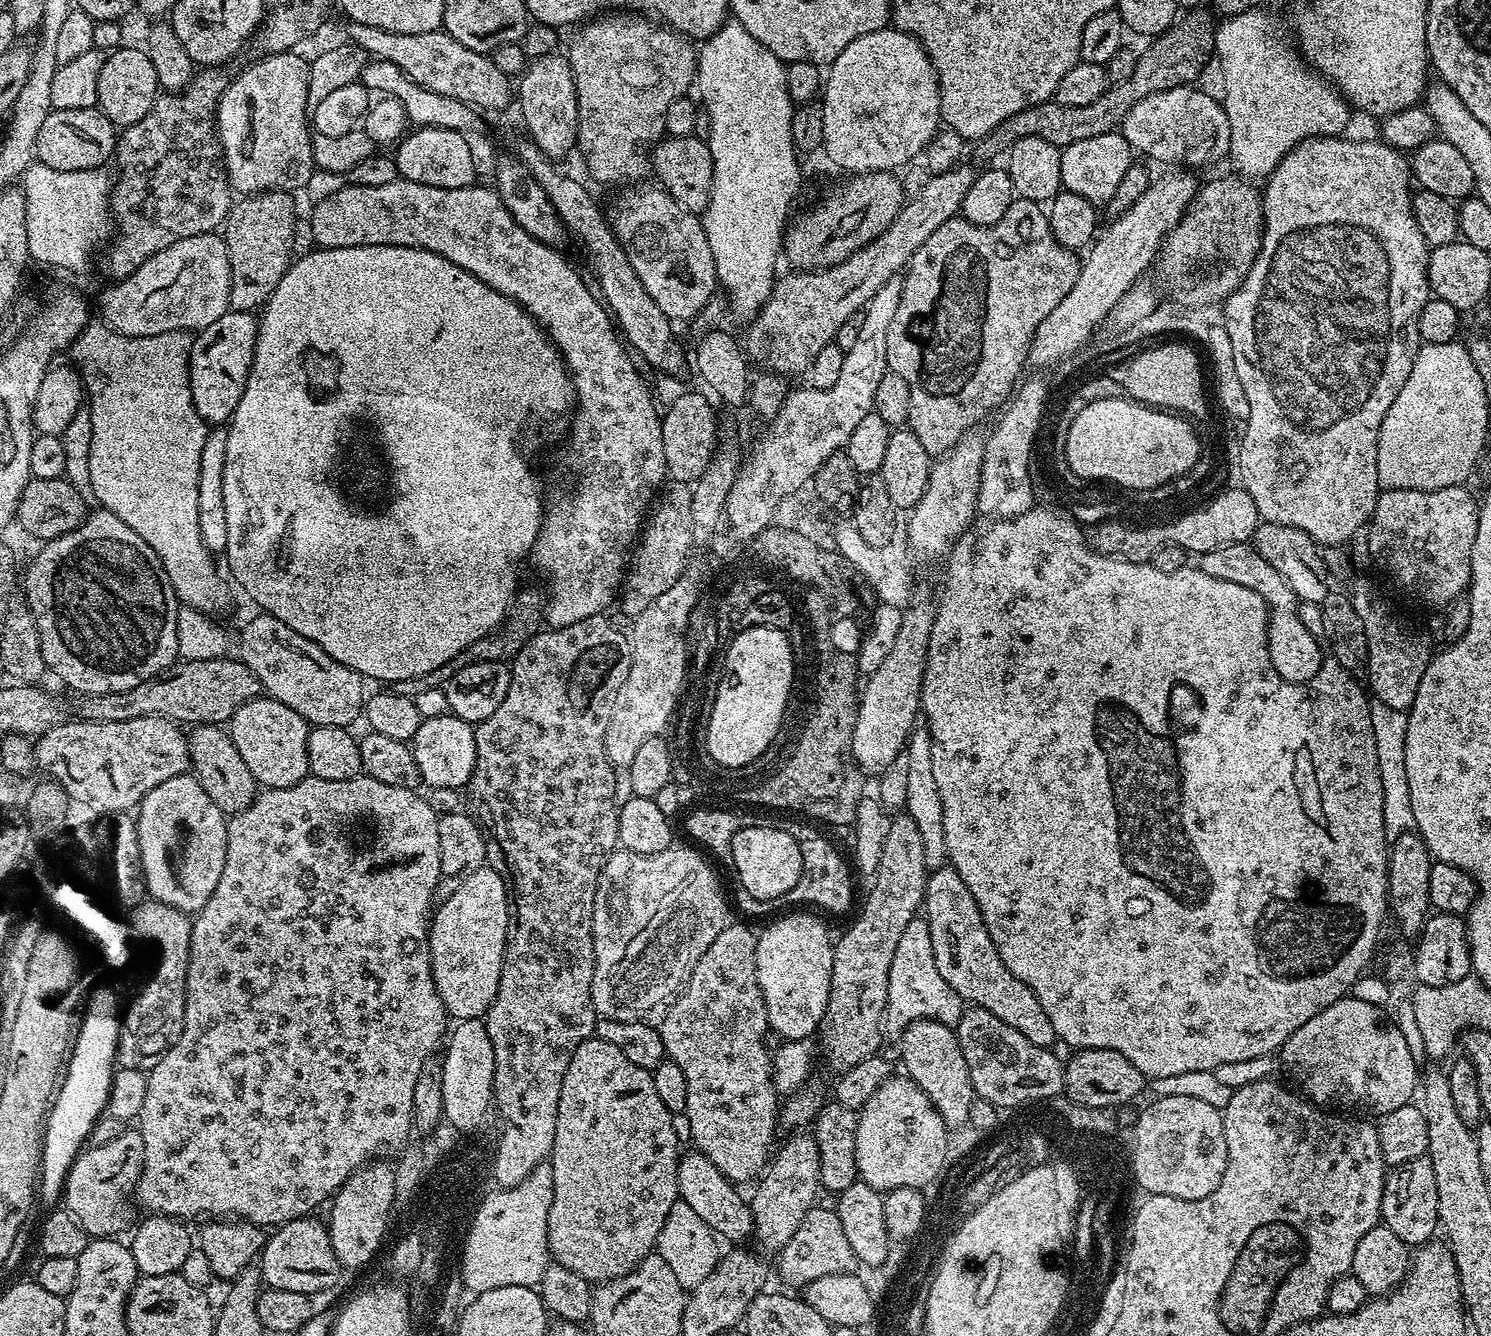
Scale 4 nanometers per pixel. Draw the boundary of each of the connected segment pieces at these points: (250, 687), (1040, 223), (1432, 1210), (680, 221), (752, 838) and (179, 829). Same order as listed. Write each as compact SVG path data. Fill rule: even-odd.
M219 656L213 660L180 660L171 664L165 672L142 682L125 692L111 692L101 696L79 697L80 705L75 714L81 721L86 720L129 720L143 716L165 716L184 726L215 724L224 726L232 715L246 702L261 695L258 678L238 658L228 660Z
M1019 198L1013 199L1010 210L1006 210L1006 214L1002 214L1002 218L994 222L994 226L978 226L969 220L957 218L950 222L942 222L942 226L938 226L938 230L934 230L934 234L930 234L930 238L926 238L922 246L918 246L902 276L904 289L901 301L886 335L886 362L888 371L898 374L898 378L902 378L906 386L910 386L910 414L907 427L918 438L918 442L922 442L929 456L939 458L956 447L971 433L968 431L975 424L982 423L991 414L992 408L998 407L1000 403L1003 405L1013 395L1017 387L1016 379L1019 378L1024 364L1029 363L1028 351L1032 348L1036 327L1040 325L1042 318L1046 318L1046 314L1050 314L1050 310L1054 310L1054 306L1058 306L1058 302L1062 302L1062 298L1066 298L1066 294L1070 294L1070 286L1074 286L1074 278L1078 278L1081 263L1081 257L1073 249L1056 241L1048 225L1045 209L1035 200Z
M1427 1155L1414 1158L1402 1166L1391 1169L1384 1177L1384 1193L1380 1203L1383 1227L1394 1230L1403 1244L1423 1246L1438 1232L1438 1188L1434 1186L1434 1166Z
M628 186L616 196L610 212L612 233L618 238L618 242L626 258L630 260L630 266L634 266L634 274L638 276L638 282L654 298L658 310L666 314L666 318L673 322L679 320L692 320L701 315L707 304L717 295L718 285L716 271L714 270L714 254L710 254L710 242L706 242L706 230L703 219L695 212L687 212L669 192L659 186L653 188L640 188L644 186Z
M749 823L748 828L739 830L732 840L730 868L736 871L740 884L749 892L753 901L778 899L794 890L795 883L804 875L804 856L800 852L801 841L795 840L784 828L771 828L768 824Z
M192 774L175 776L162 782L162 786L154 786L154 790L150 790L150 794L146 794L140 801L139 812L140 816L135 817L135 822L139 846L142 850L142 870L147 895L166 906L174 906L189 914L200 912L202 906L210 902L210 894L214 894L214 886L218 886L218 878L222 878L228 833L226 813L218 810L214 802L210 802L210 794L202 790L202 786Z

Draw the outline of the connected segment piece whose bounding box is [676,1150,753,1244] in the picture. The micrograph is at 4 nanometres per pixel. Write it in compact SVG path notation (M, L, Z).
M695 1150L689 1151L690 1154L684 1155L677 1161L676 1168L676 1188L679 1199L686 1205L690 1206L694 1214L697 1214L698 1218L702 1218L708 1226L712 1228L713 1233L716 1233L719 1237L723 1236L732 1240L731 1243L741 1243L742 1239L753 1235L753 1216L751 1205L737 1193L739 1192L732 1184L731 1181L725 1178L720 1173L718 1168L714 1166L712 1162L701 1152Z

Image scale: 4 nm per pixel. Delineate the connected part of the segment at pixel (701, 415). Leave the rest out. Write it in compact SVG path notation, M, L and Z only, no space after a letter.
M684 392L663 413L662 451L666 454L667 475L676 482L695 482L712 460L718 441L716 412L700 392Z

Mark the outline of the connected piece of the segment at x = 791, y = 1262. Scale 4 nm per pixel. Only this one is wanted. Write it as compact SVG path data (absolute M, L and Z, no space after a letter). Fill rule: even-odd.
M814 1206L809 1210L806 1218L802 1218L802 1226L794 1230L794 1238L790 1238L790 1242L786 1242L778 1253L780 1276L788 1284L805 1286L816 1278L852 1272L852 1264L857 1263L854 1250L850 1250L850 1246L844 1241L838 1214L831 1207L820 1207Z

